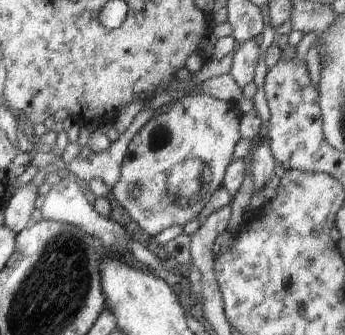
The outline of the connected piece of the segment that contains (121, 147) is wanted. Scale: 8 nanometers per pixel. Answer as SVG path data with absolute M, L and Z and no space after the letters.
M145 109L141 111L131 126L120 135L119 139L111 143L111 147L103 153L94 153L87 159L81 157L75 158L68 163L68 169L81 181L88 183L91 179L101 179L109 189L112 189L120 179L120 168L125 158L129 143L133 137L156 115L153 109Z

